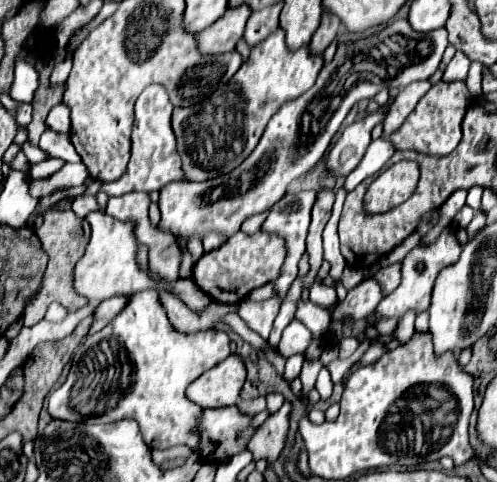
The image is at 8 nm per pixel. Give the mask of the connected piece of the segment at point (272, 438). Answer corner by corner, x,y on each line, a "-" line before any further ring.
284,401
284,405
276,413
272,413
250,439
248,451
254,453
256,461
266,459
268,463
274,463
280,457
290,429
290,411
292,405

